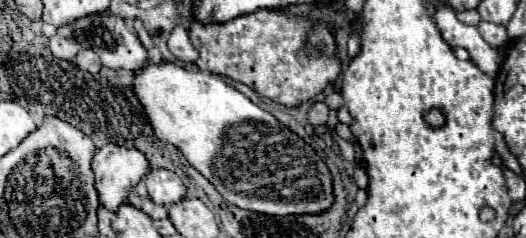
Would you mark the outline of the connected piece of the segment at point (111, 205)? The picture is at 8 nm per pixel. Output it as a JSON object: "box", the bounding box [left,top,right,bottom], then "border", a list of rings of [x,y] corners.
{"box":[91,144,149,212],"border":[[[109,144],[101,146],[95,152],[91,166],[101,206],[111,212],[117,212],[147,172],[149,162],[139,150]]]}

